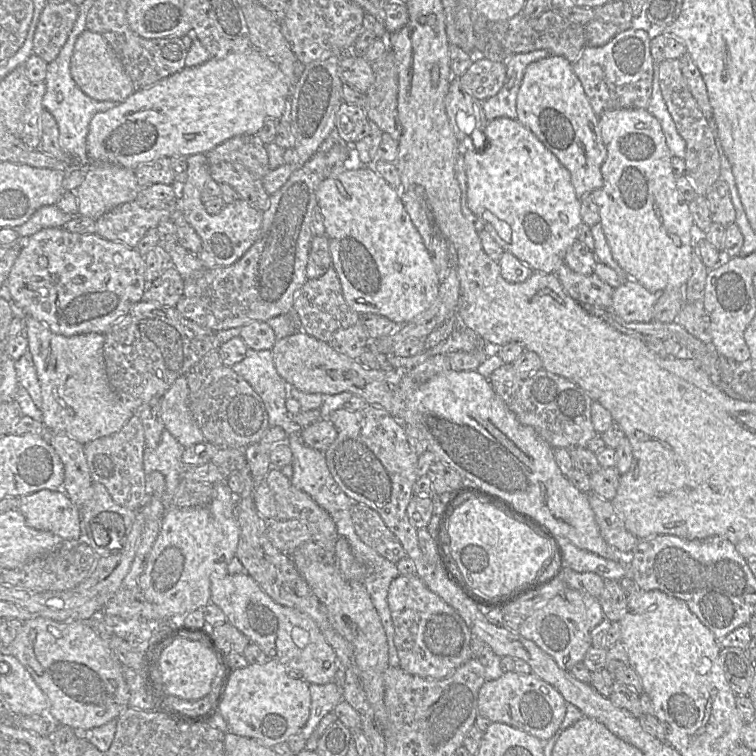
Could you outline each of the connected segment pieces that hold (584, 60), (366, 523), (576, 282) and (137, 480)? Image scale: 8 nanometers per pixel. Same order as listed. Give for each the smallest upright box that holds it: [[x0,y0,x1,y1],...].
[[573,28,654,115],[351,502,406,564],[555,263,614,309],[84,416,149,511]]

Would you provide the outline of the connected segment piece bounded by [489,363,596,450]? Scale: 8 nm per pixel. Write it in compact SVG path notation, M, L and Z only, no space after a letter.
M504 363L490 375L490 383L508 408L515 413L519 421L532 427L552 448L572 449L586 447L587 442L595 435L591 421L590 406L592 399L577 384L568 379L547 371L543 367L527 379L521 379L512 364Z

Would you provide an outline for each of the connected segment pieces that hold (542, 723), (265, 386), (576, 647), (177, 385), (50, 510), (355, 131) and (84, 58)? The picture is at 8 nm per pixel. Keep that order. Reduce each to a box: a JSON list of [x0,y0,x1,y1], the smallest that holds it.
[[477,672,567,741],[231,349,302,434],[519,587,604,670],[161,374,206,447],[18,489,81,542],[335,102,369,145],[71,29,134,102]]

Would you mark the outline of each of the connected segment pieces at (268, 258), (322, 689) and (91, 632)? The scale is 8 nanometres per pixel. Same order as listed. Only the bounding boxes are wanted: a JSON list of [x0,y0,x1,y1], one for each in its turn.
[[177,150,326,331],[301,683,343,741],[2,616,130,732]]

